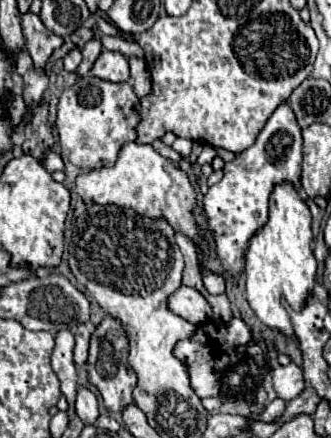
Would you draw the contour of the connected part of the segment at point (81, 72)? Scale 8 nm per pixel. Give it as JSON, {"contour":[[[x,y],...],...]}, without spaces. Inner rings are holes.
{"contour":[[[93,27],[93,31],[95,31],[95,37],[81,49],[81,53],[83,53],[83,61],[81,61],[81,65],[77,67],[77,71],[75,71],[79,77],[85,77],[85,75],[91,71],[95,59],[97,59],[99,53],[101,53],[101,41],[99,41],[101,33],[99,33],[97,27]]]}

